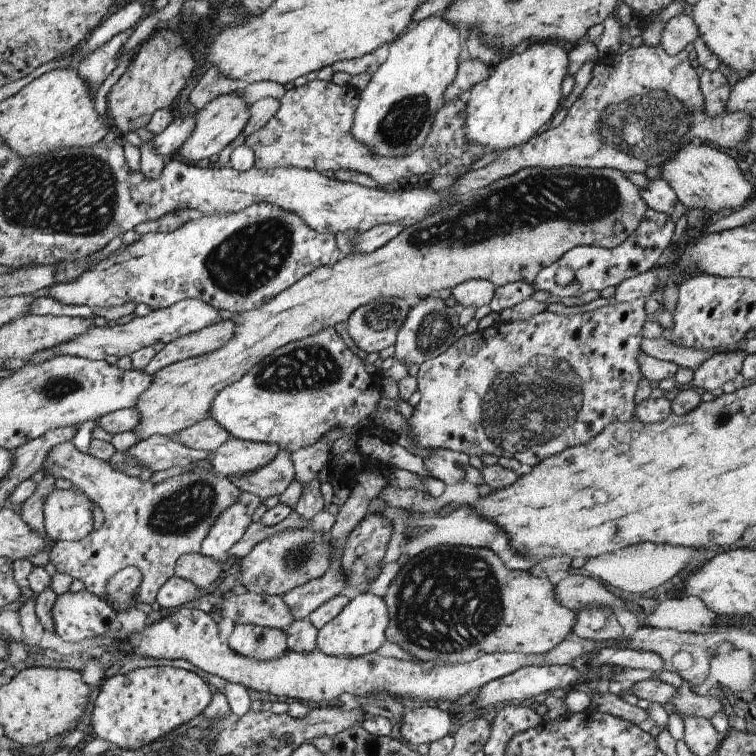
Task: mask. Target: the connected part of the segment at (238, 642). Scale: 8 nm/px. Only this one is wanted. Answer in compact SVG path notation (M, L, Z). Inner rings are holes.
M236 625L227 643L234 652L259 661L274 660L288 649L282 629L260 625Z

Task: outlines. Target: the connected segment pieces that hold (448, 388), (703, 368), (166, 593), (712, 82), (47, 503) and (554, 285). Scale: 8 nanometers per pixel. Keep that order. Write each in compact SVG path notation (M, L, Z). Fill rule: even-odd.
M639 298L632 302L610 304L598 310L586 311L577 315L561 315L549 312L547 309L535 314L528 320L511 320L494 323L492 326L477 330L474 333L465 333L446 352L426 359L417 374L417 388L421 392L418 404L413 407L413 413L407 419L407 430L413 437L414 444L420 449L440 448L466 453L468 456L494 454L496 458L505 456L516 458L520 464L537 465L545 458L553 457L568 447L583 445L591 438L598 436L611 422L626 422L635 417L634 395L638 382L643 378L637 363L638 353L642 340L642 326L648 320L644 310L646 299Z
M724 349L710 355L695 371L688 387L705 392L720 388L725 382L734 380L743 367L747 355L740 349Z
M174 575L158 591L157 602L162 611L188 606L199 596L200 589L192 582Z
M704 71L698 78L704 97L704 110L708 116L719 117L727 112L725 102L730 96L731 86L721 71Z
M54 484L54 488L43 500L43 517L45 518L45 532L52 542L79 541L93 531L92 503L78 487L61 490Z
M648 209L640 226L622 244L607 249L596 245L580 245L572 247L565 252L554 264L543 268L534 279L533 287L536 291L546 290L556 296L580 296L588 290L604 290L608 286L617 287L629 278L645 273L657 266L658 256L668 248L674 236L675 223L671 215L664 214L654 209ZM566 265L573 270L574 280L563 287L556 282L557 269Z

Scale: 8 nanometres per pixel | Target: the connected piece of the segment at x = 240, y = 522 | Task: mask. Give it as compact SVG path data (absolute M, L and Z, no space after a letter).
M241 492L237 501L216 517L212 528L202 541L201 553L215 561L220 561L226 568L230 564L230 559L222 560L226 558L232 545L244 536L248 526L253 522L253 512L260 503L262 500L259 496Z

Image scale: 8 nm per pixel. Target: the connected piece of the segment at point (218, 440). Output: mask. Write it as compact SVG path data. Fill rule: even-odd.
M206 418L181 430L173 439L189 449L208 451L213 455L230 437L231 434L215 420Z

